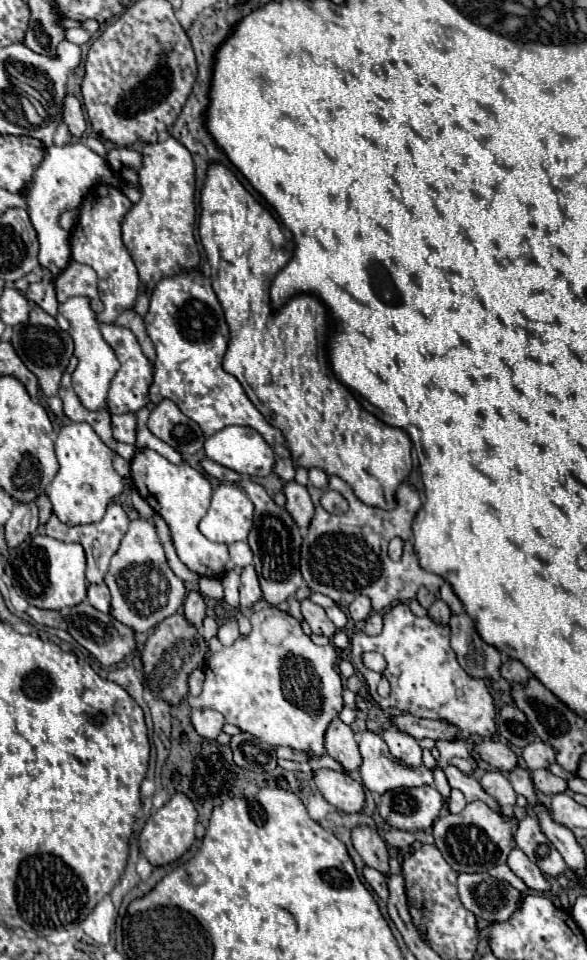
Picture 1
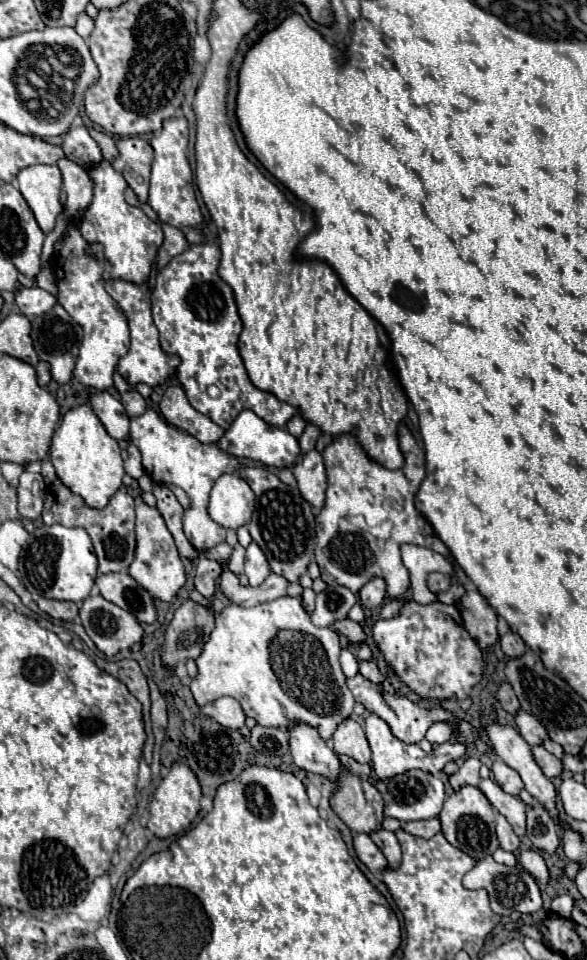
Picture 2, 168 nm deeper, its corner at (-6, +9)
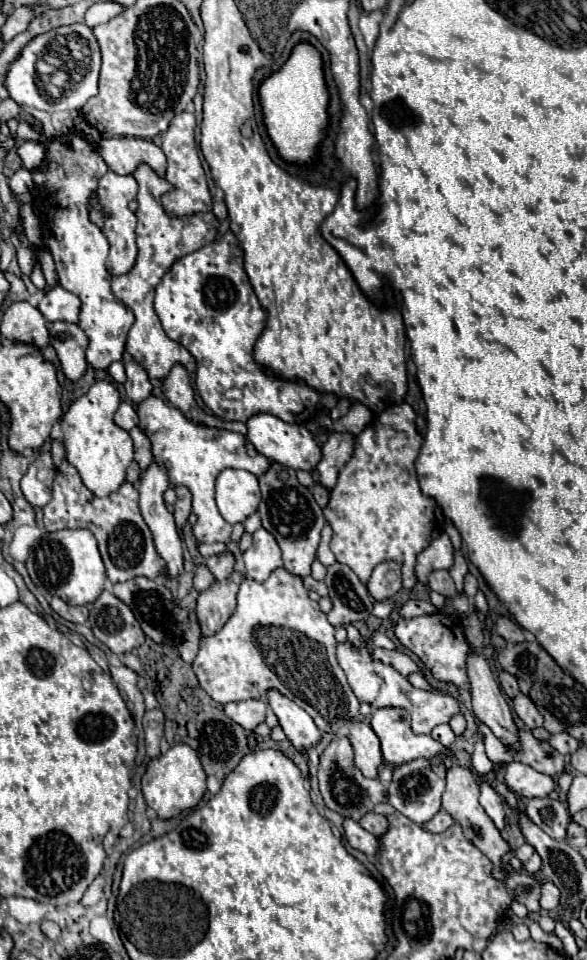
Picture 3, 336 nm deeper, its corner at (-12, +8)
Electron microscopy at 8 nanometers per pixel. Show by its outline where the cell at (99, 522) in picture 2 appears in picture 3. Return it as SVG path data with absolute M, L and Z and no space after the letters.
M63 461L57 467L55 483L53 483L53 499L43 507L43 523L47 531L85 527L89 529L97 543L107 569L107 577L111 583L129 581L137 575L155 579L163 573L163 559L157 555L149 527L145 525L139 505L139 493L131 483L123 483L121 489L105 499L95 497L83 483L73 465Z

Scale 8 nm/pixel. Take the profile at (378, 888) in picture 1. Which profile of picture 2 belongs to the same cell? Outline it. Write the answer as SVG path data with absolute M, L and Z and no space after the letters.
M353 834L353 848L357 858L373 872L381 872L387 866L387 860L383 856L383 852L375 846L375 842L367 836L367 834Z

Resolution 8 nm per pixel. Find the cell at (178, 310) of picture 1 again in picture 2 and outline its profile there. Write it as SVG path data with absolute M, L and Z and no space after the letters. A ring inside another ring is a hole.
M195 244L183 254L173 256L159 272L151 302L161 348L181 358L177 378L185 388L191 406L209 416L221 428L227 430L241 410L253 410L265 422L283 428L297 414L297 408L251 384L237 350L243 322L239 318L231 286L217 274L219 258L221 250L217 244ZM211 384L221 390L219 398L211 398L207 394Z

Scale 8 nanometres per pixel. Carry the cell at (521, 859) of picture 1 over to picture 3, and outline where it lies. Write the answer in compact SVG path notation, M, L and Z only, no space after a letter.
M479 783L481 789L481 805L487 811L487 815L491 817L491 821L495 823L495 827L499 831L503 831L507 827L507 809L505 809L505 801L501 795L497 795L487 783Z

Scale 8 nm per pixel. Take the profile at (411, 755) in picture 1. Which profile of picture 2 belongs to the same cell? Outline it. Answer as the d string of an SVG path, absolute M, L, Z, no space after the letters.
M357 674L357 676L353 676L353 678L347 678L347 686L349 686L349 690L351 690L355 702L361 702L369 712L381 716L381 718L389 724L391 732L393 732L399 740L405 740L407 744L419 744L419 742L425 738L427 728L429 728L431 724L435 724L435 720L449 720L449 716L453 716L453 714L451 714L447 708L443 708L443 706L423 708L423 706L411 702L411 700L405 698L405 696L389 694L389 692L385 692L383 688L379 688L377 684L373 684L373 682L369 682L367 678L363 678L361 674Z

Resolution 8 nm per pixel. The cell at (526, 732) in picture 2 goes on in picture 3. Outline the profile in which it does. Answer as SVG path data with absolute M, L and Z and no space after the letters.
M519 693L519 695L513 699L513 709L515 709L515 713L519 715L519 719L523 721L523 725L525 725L527 731L533 731L535 727L543 727L543 717L539 715L539 711L537 711L535 705L531 703L531 699L525 697L523 693Z

